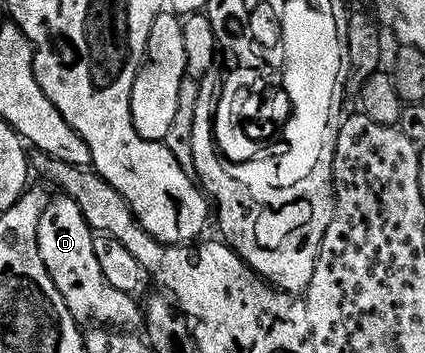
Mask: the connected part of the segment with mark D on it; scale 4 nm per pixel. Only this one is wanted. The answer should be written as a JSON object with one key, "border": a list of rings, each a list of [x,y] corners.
{"border":[[[57,195],[54,201],[50,200],[46,204],[45,213],[41,216],[39,255],[74,320],[85,327],[108,327],[122,331],[136,330],[143,321],[142,306],[139,304],[138,298],[123,295],[123,291],[119,291],[117,288],[111,287],[111,283],[107,283],[107,275],[103,275],[103,267],[99,267],[99,259],[95,259],[94,236],[83,211],[79,211],[77,204],[69,197]]]}

